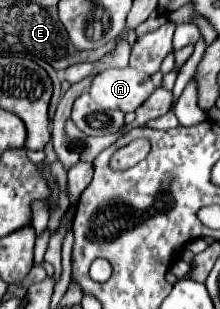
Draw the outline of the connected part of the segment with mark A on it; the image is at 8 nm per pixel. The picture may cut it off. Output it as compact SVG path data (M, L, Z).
M109 68L95 76L89 94L109 110L135 112L153 94L151 78L133 68Z

